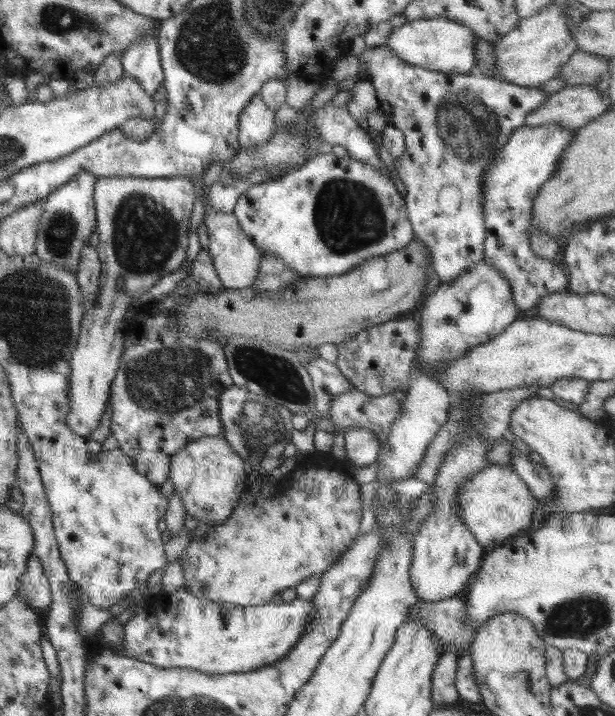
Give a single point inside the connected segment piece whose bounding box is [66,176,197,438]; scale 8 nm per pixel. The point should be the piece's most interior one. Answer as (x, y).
(142, 224)

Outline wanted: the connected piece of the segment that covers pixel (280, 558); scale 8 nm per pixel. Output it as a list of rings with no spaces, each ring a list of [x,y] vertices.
[[[245,462],[245,473],[249,488],[240,495],[232,514],[221,525],[208,530],[203,538],[189,539],[188,547],[183,549],[177,559],[184,571],[183,586],[196,598],[248,607],[270,603],[285,588],[297,586],[311,575],[320,577],[328,568],[332,568],[332,564],[338,564],[352,541],[361,534],[362,501],[359,485],[350,483],[346,476],[340,476],[332,468],[330,471],[328,468],[308,468],[302,476],[282,486],[282,495],[277,493],[271,499],[262,497],[257,491],[266,478],[261,465]]]

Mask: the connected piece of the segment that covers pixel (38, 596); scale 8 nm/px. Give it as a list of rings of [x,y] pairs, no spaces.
[[[32,552],[28,557],[26,570],[19,578],[18,596],[23,596],[27,606],[40,611],[52,604],[51,588],[48,577],[38,562],[38,557]]]

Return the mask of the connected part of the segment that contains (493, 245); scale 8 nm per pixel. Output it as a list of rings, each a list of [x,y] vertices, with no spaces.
[[[559,124],[526,126],[512,131],[507,143],[491,160],[483,176],[482,200],[486,225],[483,258],[488,264],[499,268],[510,283],[514,305],[518,311],[528,311],[544,296],[568,289],[564,267],[555,260],[546,260],[533,253],[529,241],[531,206],[540,187],[551,178],[559,166],[563,150],[571,143],[576,130]]]

